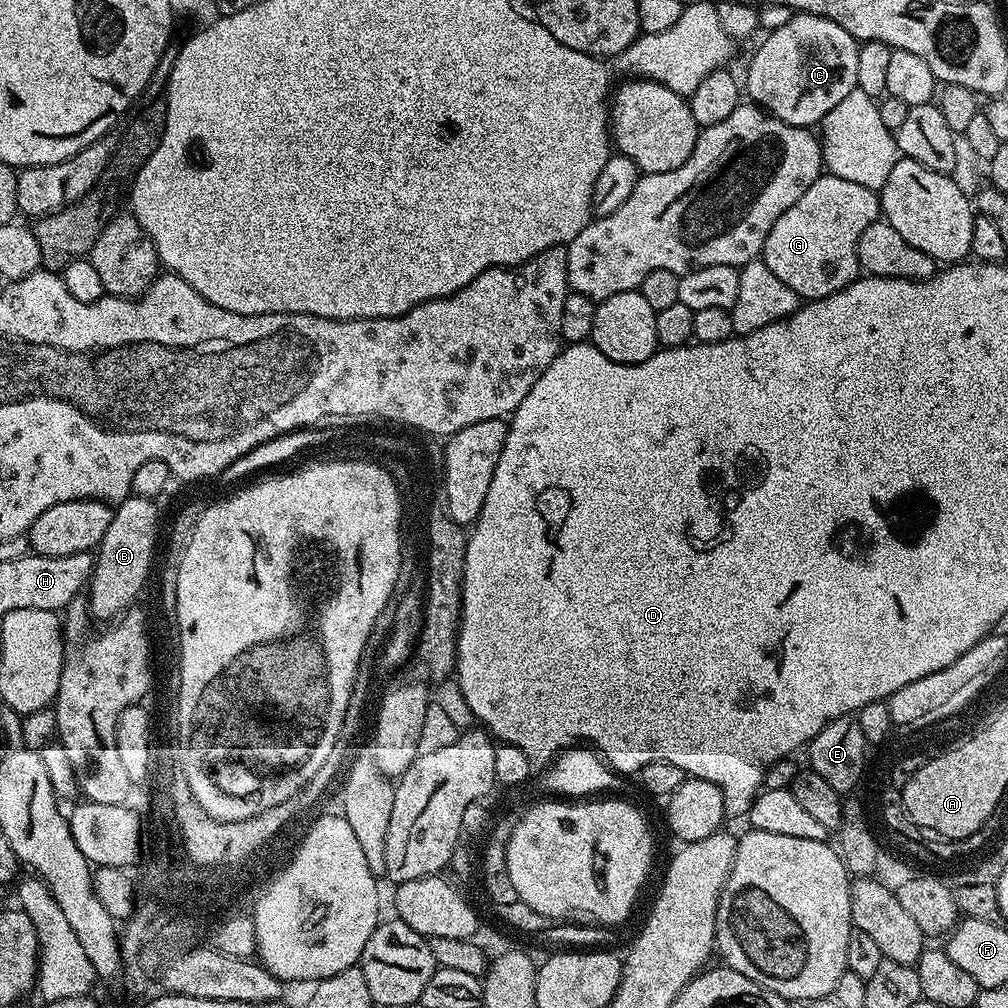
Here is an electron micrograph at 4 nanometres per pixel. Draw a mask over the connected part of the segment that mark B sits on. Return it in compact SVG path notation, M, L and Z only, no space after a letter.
M136 495L115 505L110 530L106 530L95 553L92 578L86 588L86 600L95 619L97 616L100 620L108 620L104 622L115 621L129 611L141 595L139 586L144 572L154 566L152 551L156 548L156 527L160 524L156 505L155 499Z

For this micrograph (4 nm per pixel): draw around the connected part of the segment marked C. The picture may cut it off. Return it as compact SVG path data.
M797 12L786 26L778 26L778 30L763 38L748 64L746 96L777 120L811 129L857 88L860 49L856 39L846 34L842 26L814 14Z

